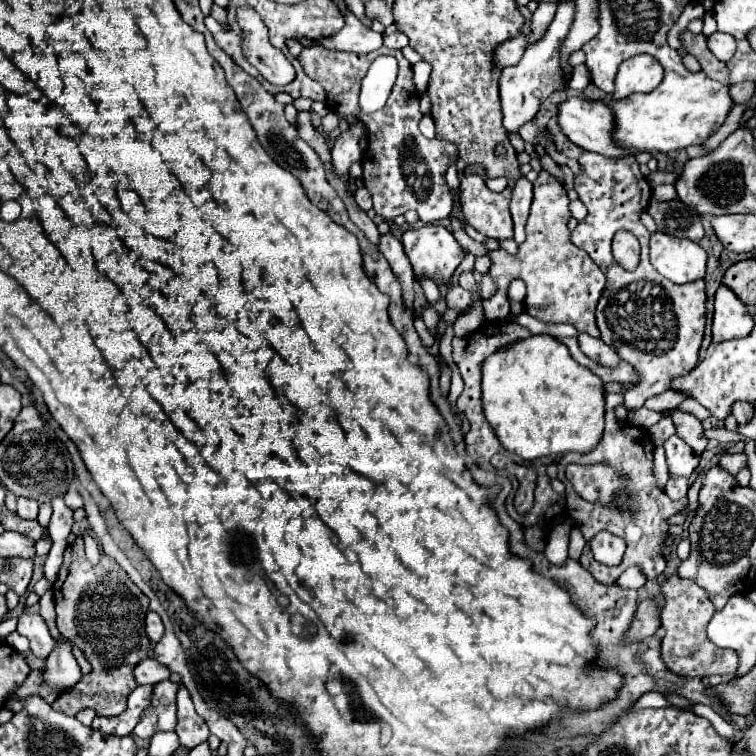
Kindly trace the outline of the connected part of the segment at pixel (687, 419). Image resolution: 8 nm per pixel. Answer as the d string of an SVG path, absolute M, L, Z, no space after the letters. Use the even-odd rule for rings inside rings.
M671 410L669 418L673 420L673 424L677 428L677 436L683 438L693 448L695 454L701 454L707 446L707 438L703 434L701 422L693 414L687 414L681 410Z

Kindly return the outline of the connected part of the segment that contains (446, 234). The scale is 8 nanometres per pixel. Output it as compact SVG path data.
M427 224L427 226L421 226L421 228L417 228L417 230L411 230L411 236L403 236L403 248L405 248L405 254L407 254L409 260L411 260L415 278L419 280L419 278L427 276L427 278L431 278L435 284L449 284L453 272L457 270L457 266L459 266L461 260L463 260L463 250L461 250L461 246L457 244L455 236L453 236L445 226Z

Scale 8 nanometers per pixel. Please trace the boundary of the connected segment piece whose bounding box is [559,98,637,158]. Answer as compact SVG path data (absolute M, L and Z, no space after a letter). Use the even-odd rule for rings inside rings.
M585 98L565 100L559 108L559 126L565 132L565 136L583 150L597 152L607 158L623 158L629 154L637 154L637 150L627 150L627 148L621 148L613 142L615 116L613 116L611 106L607 106L605 102L593 102L593 100L585 100Z

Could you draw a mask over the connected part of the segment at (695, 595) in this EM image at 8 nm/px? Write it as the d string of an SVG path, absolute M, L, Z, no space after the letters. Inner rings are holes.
M671 576L665 584L663 584L663 606L661 606L661 626L665 630L663 636L663 644L661 644L661 654L663 654L663 662L667 664L667 668L679 676L685 678L705 678L711 674L733 674L739 666L739 656L735 650L727 650L727 648L719 648L715 646L709 638L707 638L707 624L715 614L715 606L709 602L709 596L703 592L703 588L699 588L695 582L683 580L679 576Z

